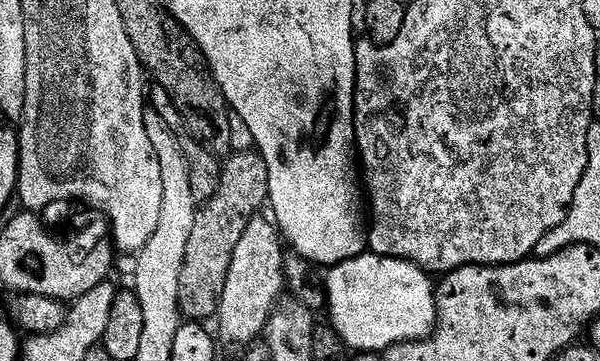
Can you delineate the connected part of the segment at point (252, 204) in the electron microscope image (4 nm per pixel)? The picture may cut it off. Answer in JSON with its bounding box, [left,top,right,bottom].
[179,150,269,320]

